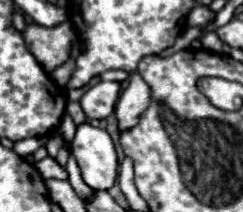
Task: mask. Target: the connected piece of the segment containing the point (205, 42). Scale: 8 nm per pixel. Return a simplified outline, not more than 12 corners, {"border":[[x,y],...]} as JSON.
{"border":[[208,30],[198,40],[202,48],[222,52],[222,40]]}

